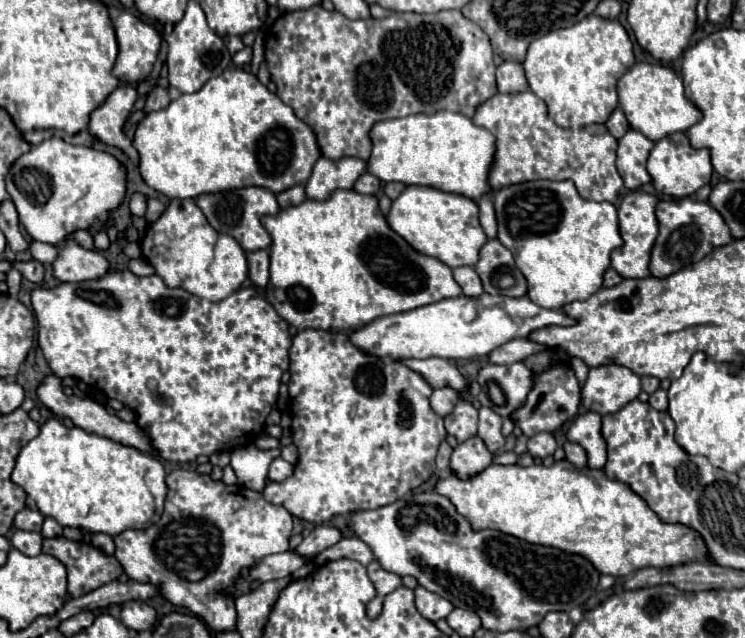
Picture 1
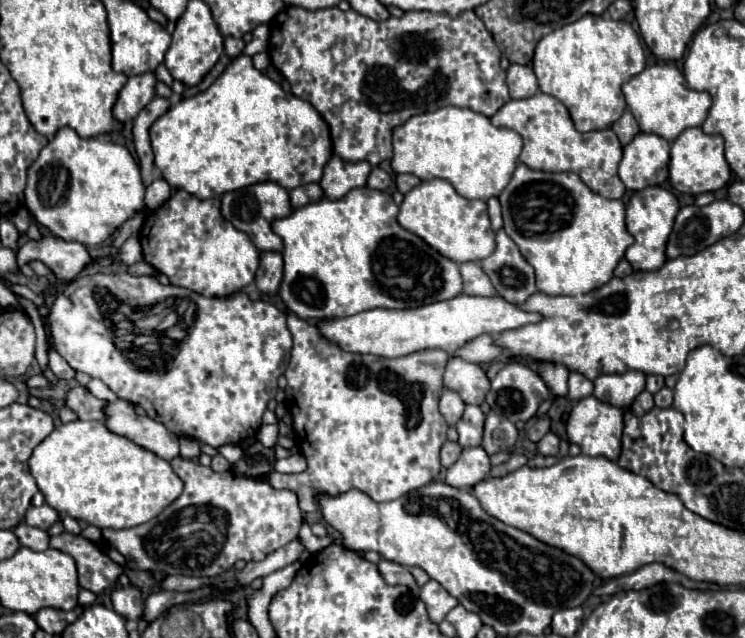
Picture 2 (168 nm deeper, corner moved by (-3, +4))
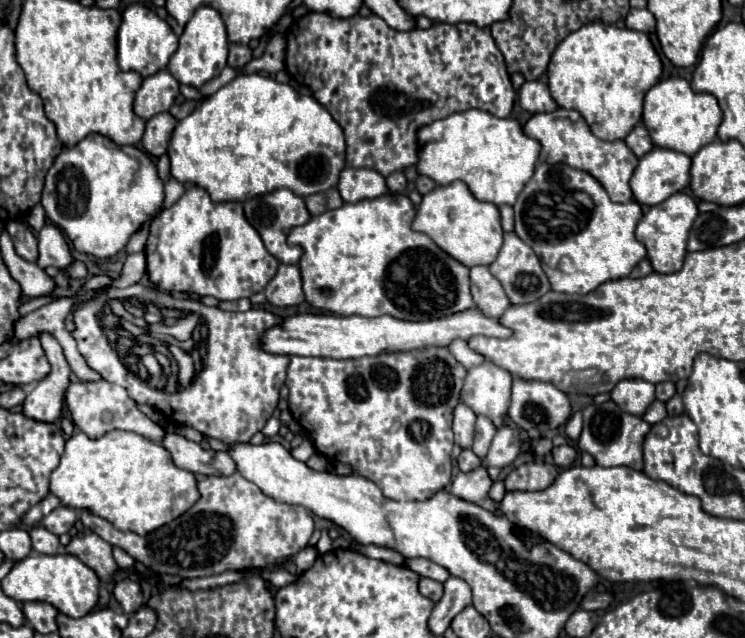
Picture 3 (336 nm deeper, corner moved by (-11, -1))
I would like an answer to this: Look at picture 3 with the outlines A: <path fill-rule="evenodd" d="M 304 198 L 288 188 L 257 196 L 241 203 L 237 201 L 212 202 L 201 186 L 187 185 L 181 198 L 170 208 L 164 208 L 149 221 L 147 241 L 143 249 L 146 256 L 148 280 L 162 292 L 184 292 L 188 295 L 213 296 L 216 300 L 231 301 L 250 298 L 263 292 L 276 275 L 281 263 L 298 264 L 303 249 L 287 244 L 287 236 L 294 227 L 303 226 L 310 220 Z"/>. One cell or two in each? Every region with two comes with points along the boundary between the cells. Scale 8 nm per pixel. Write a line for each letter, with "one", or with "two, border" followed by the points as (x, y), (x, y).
A: two, border (243, 203), (244, 216), (247, 221), (257, 231), (264, 247), (280, 263)

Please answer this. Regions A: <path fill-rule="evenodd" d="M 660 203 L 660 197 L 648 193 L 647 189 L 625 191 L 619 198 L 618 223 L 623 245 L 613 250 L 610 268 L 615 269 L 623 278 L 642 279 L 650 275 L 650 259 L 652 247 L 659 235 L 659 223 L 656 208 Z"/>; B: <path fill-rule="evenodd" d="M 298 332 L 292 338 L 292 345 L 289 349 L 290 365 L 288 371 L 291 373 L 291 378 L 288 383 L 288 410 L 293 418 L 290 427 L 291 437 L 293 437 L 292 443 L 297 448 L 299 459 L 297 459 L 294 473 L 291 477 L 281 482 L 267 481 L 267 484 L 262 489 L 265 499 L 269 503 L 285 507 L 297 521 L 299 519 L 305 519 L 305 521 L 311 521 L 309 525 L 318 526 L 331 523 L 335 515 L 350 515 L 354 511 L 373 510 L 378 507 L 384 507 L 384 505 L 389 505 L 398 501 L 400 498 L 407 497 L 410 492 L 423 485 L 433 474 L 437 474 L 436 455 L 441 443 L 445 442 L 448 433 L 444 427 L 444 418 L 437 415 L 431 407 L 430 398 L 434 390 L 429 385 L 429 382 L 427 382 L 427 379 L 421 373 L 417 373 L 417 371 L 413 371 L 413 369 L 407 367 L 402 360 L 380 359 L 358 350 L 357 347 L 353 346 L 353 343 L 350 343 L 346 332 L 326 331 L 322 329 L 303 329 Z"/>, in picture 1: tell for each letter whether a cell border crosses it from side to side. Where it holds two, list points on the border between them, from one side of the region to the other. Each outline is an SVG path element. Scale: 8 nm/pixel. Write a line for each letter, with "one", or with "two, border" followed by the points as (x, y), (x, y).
A: one
B: one

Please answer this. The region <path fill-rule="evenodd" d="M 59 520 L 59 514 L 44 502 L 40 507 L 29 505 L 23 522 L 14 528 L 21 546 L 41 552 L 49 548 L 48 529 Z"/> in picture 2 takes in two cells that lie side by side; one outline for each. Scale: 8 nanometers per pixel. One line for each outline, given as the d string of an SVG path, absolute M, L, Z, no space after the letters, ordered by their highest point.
M45 502L40 507L29 505L25 517L23 517L23 522L30 527L38 527L38 529L46 532L52 525L56 524L57 520L59 520L59 514Z
M21 522L13 531L21 546L36 552L46 551L49 548L49 533L38 527L30 527L25 522Z

